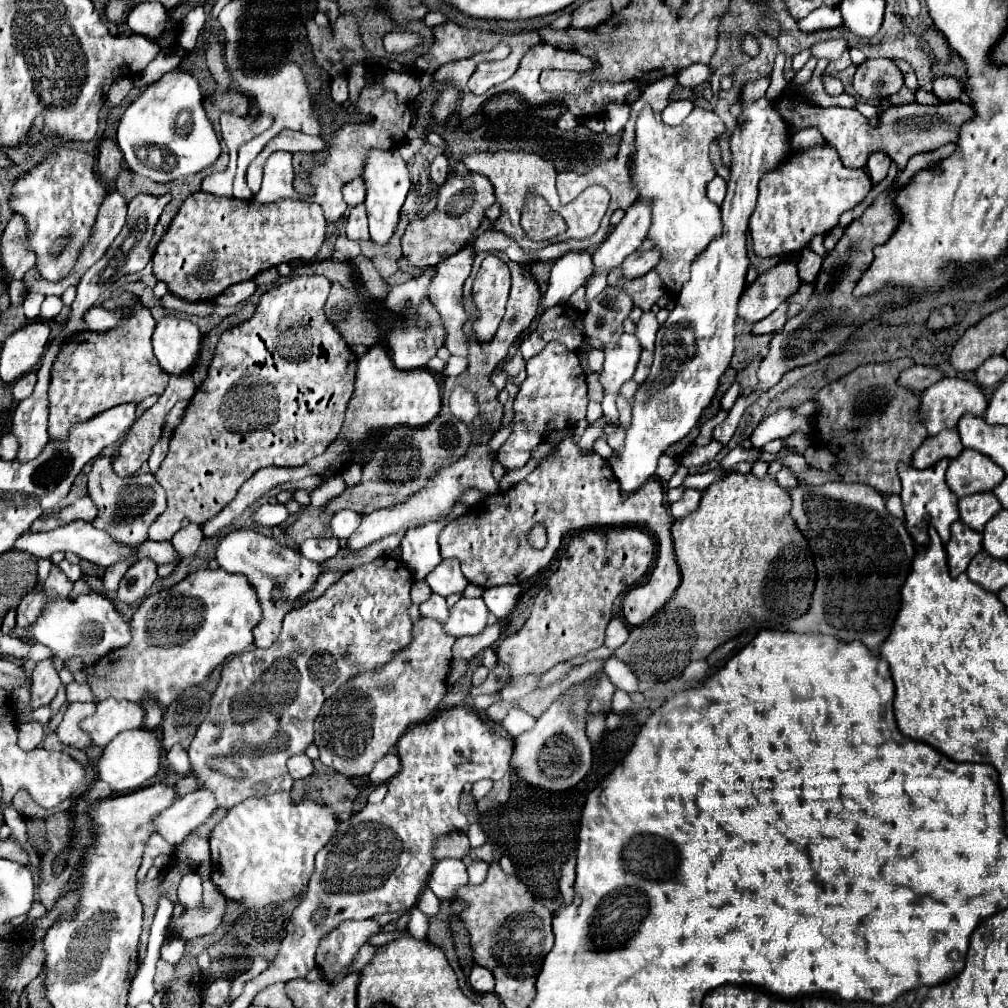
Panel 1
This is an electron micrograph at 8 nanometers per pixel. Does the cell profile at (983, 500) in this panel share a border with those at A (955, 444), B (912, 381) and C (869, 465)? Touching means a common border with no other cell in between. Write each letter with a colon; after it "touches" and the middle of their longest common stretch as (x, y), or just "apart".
A: apart
B: apart
C: apart

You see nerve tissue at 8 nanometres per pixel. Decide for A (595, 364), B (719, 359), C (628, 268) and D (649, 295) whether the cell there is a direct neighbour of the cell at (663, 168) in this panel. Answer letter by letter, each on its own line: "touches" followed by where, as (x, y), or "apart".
A: apart
B: touches (704, 248)
C: touches (659, 256)
D: touches (661, 280)

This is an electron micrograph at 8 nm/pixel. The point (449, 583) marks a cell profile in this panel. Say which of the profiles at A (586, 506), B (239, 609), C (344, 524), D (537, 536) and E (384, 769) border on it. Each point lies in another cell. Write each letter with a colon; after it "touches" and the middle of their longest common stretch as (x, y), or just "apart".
A: touches (459, 566)
B: apart
C: apart
D: apart
E: apart

